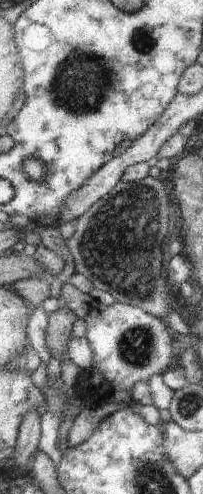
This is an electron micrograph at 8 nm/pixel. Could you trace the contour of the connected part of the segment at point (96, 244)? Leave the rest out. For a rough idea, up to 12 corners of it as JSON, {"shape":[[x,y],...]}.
{"shape":[[119,181],[66,242],[93,286],[164,321],[171,204]]}

